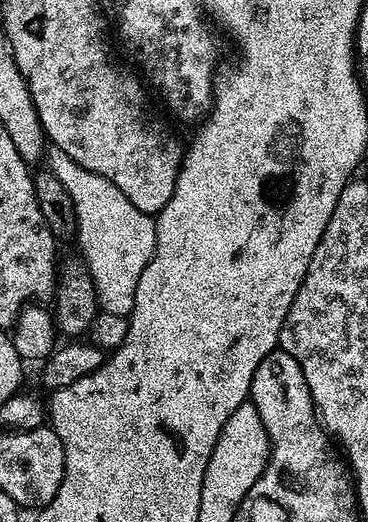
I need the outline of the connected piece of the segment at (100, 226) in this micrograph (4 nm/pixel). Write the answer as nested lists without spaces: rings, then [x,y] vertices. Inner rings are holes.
[[[56,148],[50,149],[47,154],[47,166],[57,177],[59,184],[63,184],[63,188],[67,188],[67,196],[71,196],[73,201],[77,217],[75,242],[81,245],[79,254],[84,258],[85,266],[91,272],[91,280],[97,289],[100,309],[107,314],[127,316],[133,311],[135,288],[139,288],[139,276],[143,276],[143,268],[147,268],[147,264],[155,252],[157,223],[154,215],[139,212],[139,208],[135,208],[135,204],[131,204],[131,200],[127,200],[127,196],[123,196],[123,192],[119,192],[119,188],[115,184],[111,184],[111,180],[75,164],[75,160],[71,160],[71,156],[67,156],[67,152]]]

